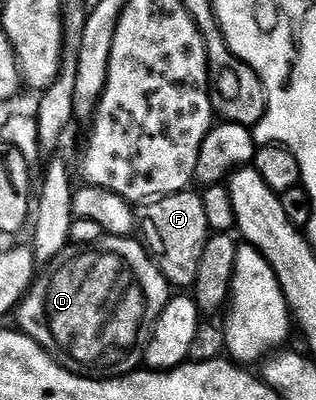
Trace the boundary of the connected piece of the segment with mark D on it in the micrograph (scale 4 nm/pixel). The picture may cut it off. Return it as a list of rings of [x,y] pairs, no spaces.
[[[103,237],[101,242],[93,243],[89,246],[71,245],[56,260],[52,260],[45,267],[46,275],[39,277],[34,285],[30,287],[30,293],[18,303],[16,311],[17,329],[27,334],[36,344],[40,344],[49,354],[59,359],[67,370],[75,371],[87,378],[123,378],[126,374],[133,374],[135,370],[143,365],[146,357],[146,346],[143,342],[124,342],[124,338],[150,338],[150,332],[154,329],[154,321],[164,312],[164,308],[172,297],[172,287],[166,281],[166,277],[160,272],[160,268],[154,263],[150,253],[146,251],[145,245],[137,237],[129,238],[111,238]]]

